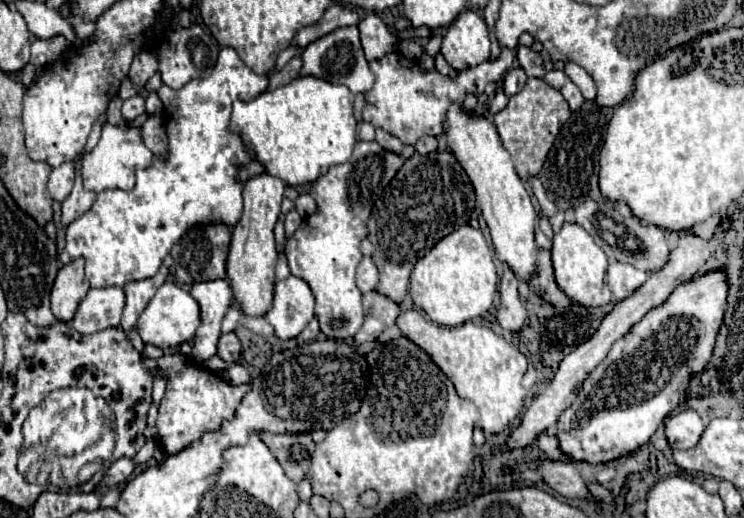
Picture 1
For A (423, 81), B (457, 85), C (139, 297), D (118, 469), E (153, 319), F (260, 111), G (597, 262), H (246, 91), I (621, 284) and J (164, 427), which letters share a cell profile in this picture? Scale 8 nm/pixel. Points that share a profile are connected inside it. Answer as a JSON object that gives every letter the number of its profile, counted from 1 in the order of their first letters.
{"A":1,"B":1,"C":2,"D":3,"E":4,"F":5,"G":6,"H":7,"I":8,"J":9}

